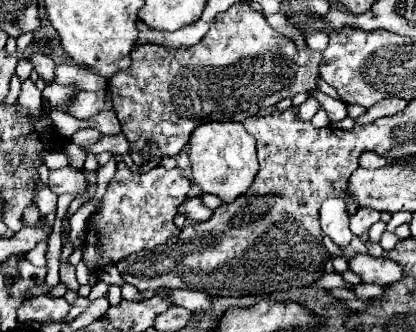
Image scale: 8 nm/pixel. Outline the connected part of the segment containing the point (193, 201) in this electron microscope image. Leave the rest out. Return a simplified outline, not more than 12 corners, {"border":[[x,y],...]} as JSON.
{"border":[[186,198],[178,214],[194,222],[208,220],[212,210],[200,204],[200,198]]}

